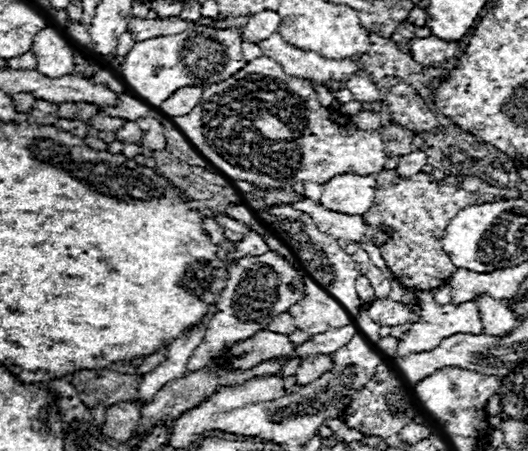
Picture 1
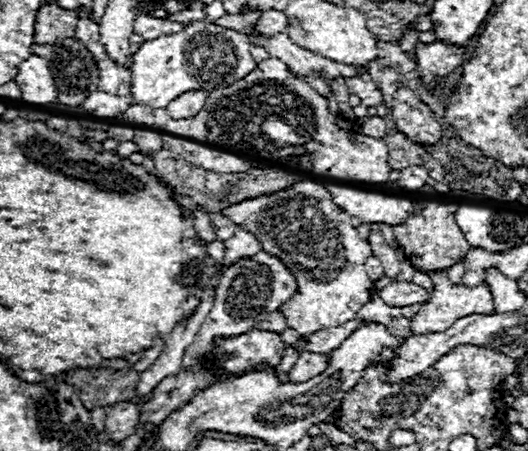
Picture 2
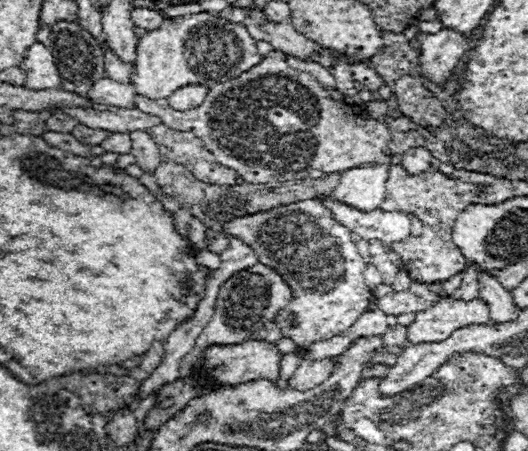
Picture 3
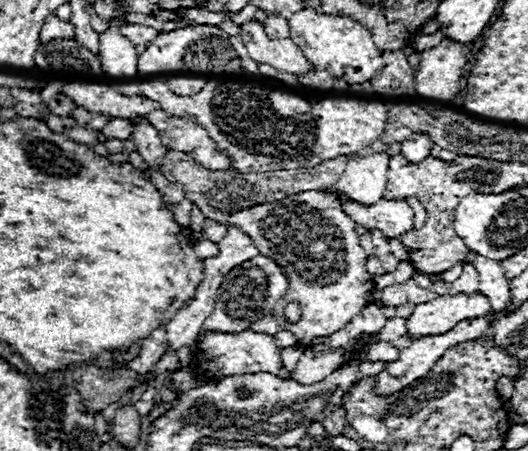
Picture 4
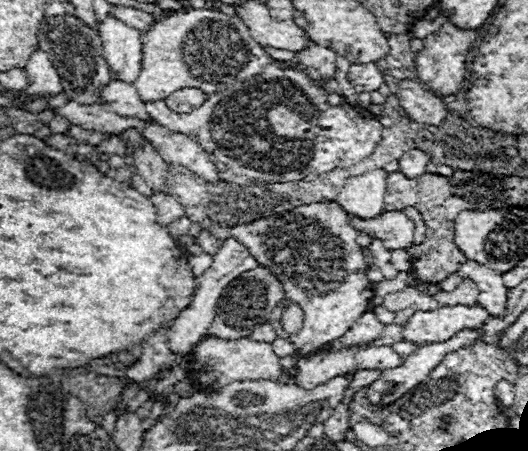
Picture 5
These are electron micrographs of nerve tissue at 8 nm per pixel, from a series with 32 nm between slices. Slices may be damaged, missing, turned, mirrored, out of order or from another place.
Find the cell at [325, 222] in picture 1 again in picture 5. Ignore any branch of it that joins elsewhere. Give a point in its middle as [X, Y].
[397, 230]

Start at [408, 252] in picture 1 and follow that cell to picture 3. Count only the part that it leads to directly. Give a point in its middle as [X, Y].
[437, 199]

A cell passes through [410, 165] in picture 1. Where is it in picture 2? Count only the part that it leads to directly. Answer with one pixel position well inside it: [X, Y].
[414, 177]

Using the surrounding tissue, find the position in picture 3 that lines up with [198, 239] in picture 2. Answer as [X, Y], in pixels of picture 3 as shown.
[196, 249]

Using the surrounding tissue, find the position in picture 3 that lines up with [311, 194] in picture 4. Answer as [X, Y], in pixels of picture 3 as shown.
[310, 205]

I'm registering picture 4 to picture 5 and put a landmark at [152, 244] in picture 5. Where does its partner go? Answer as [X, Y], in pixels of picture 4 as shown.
[153, 232]

